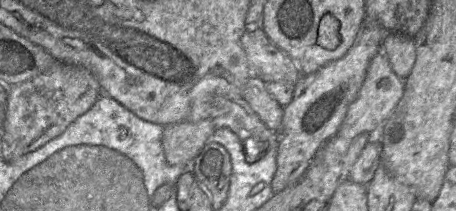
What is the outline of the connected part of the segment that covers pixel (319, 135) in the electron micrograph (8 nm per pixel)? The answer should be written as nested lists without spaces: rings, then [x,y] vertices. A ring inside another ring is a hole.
[[[366,21],[357,40],[342,58],[313,73],[303,74],[296,82],[293,99],[284,107],[278,133],[277,169],[271,183],[274,193],[297,182],[318,150],[337,133],[348,107],[358,95],[371,59],[381,50],[386,33],[379,25]]]

